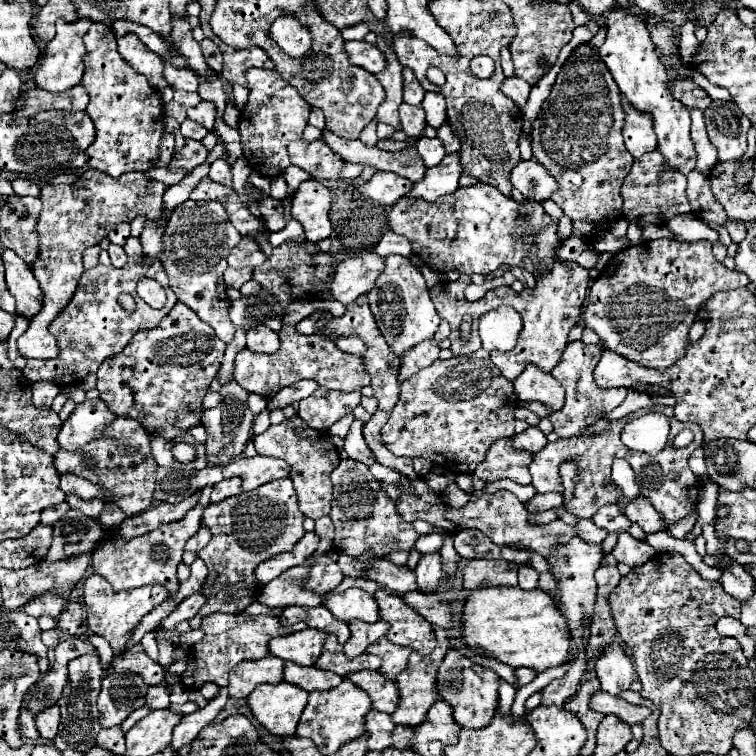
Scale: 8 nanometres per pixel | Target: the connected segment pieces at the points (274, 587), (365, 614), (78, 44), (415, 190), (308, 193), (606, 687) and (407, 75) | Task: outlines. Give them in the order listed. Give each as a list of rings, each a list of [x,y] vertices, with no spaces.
[[[302,566],[288,568],[288,572],[280,574],[280,578],[272,580],[262,588],[258,594],[258,602],[270,608],[286,608],[290,604],[300,604],[300,606],[316,606],[322,602],[322,598],[316,592],[304,590],[298,580],[304,578],[308,570]]]
[[[348,588],[346,592],[326,600],[324,606],[328,606],[328,610],[332,610],[332,614],[344,622],[356,618],[364,622],[376,622],[380,618],[380,610],[376,606],[374,596],[362,588]]]
[[[78,18],[76,22],[56,22],[56,36],[46,44],[46,50],[44,50],[44,56],[40,58],[40,64],[38,64],[38,70],[36,70],[36,84],[44,90],[50,90],[50,92],[64,92],[76,84],[80,84],[82,80],[82,74],[84,74],[84,54],[86,54],[86,48],[84,48],[84,42],[82,42],[82,36],[88,32],[92,22],[88,22],[88,18]]]
[[[460,152],[456,154],[446,154],[444,160],[426,170],[426,176],[422,182],[414,184],[410,194],[412,198],[422,198],[426,202],[434,202],[440,196],[454,194],[458,188],[458,180],[462,176],[462,166],[460,166]]]
[[[304,180],[296,190],[292,200],[292,216],[304,226],[304,234],[310,242],[318,242],[330,236],[330,204],[332,190],[320,184],[320,180]]]
[[[620,640],[604,648],[602,656],[596,662],[596,674],[602,690],[612,696],[620,696],[624,690],[630,688],[630,684],[634,682],[634,664],[624,654]]]
[[[404,68],[402,76],[404,76],[404,102],[412,104],[412,106],[418,106],[422,102],[424,94],[426,94],[426,90],[420,86],[420,82],[412,74],[412,70]]]

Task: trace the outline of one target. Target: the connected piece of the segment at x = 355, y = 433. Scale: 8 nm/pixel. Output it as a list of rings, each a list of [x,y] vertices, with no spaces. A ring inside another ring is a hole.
[[[354,420],[354,424],[350,426],[348,436],[344,438],[344,452],[348,454],[348,458],[358,460],[368,466],[368,446],[362,438],[362,422],[360,420]]]

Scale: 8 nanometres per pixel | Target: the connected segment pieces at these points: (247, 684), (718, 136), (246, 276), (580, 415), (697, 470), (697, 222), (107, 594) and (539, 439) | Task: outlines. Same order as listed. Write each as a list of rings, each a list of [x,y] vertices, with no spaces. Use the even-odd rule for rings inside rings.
[[[264,656],[260,662],[240,662],[234,666],[230,674],[230,696],[232,698],[248,698],[248,694],[258,684],[276,684],[282,682],[284,674],[284,660],[276,656]]]
[[[714,100],[706,108],[708,138],[718,150],[718,160],[738,160],[746,152],[746,134],[752,122],[734,102]]]
[[[228,268],[228,270],[224,272],[224,282],[226,286],[236,289],[240,289],[245,282],[251,279],[251,277],[252,270],[250,270],[250,268],[240,268],[240,270]]]
[[[568,342],[560,362],[550,372],[560,382],[560,386],[564,386],[564,390],[566,390],[564,406],[558,412],[550,414],[550,422],[554,426],[554,432],[560,438],[572,438],[578,432],[582,432],[584,428],[588,428],[590,424],[594,424],[596,420],[604,418],[608,412],[618,408],[628,394],[626,388],[600,390],[596,386],[596,382],[592,378],[592,370],[594,370],[596,362],[600,360],[600,354],[602,354],[602,346],[586,346],[582,342]]]
[[[702,446],[694,450],[694,454],[690,456],[690,460],[688,460],[688,462],[690,462],[692,472],[694,472],[698,478],[708,480],[708,474],[706,474],[706,464],[704,464],[704,450],[702,450]]]
[[[680,214],[672,218],[666,226],[676,236],[678,242],[696,242],[696,240],[716,242],[718,240],[718,232],[692,214]]]
[[[92,574],[86,578],[84,588],[82,588],[82,596],[84,596],[84,604],[88,608],[88,618],[86,624],[88,628],[102,636],[104,640],[108,640],[108,644],[112,646],[114,652],[124,652],[126,650],[126,642],[132,636],[134,626],[140,624],[140,620],[154,610],[158,604],[162,604],[168,598],[168,592],[164,590],[164,586],[154,584],[154,586],[140,586],[136,590],[122,590],[122,592],[114,592],[112,586],[108,582],[104,582],[104,578],[100,578],[98,574]]]
[[[532,426],[532,428],[528,428],[526,432],[520,432],[520,434],[514,434],[512,436],[512,444],[518,448],[518,450],[528,450],[528,452],[538,452],[538,450],[542,450],[546,444],[548,444],[548,440],[546,440],[546,436],[536,428],[536,426]]]

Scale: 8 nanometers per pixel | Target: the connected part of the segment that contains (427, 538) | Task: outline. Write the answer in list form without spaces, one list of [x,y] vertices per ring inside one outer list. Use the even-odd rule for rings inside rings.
[[[432,532],[432,534],[420,534],[414,548],[420,550],[422,554],[432,554],[432,552],[438,552],[442,546],[442,536]]]

